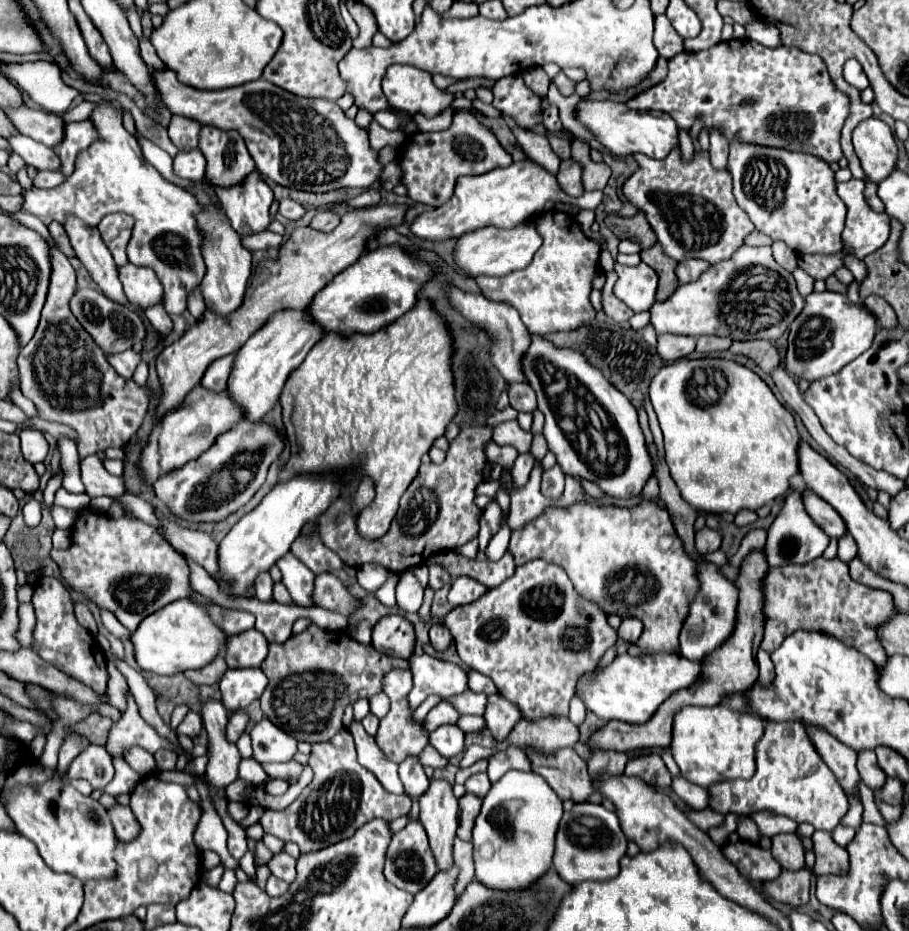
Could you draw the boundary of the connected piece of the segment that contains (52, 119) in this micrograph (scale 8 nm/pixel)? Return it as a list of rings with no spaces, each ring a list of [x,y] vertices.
[[[20,104],[18,108],[6,108],[4,112],[10,116],[14,128],[20,134],[26,134],[36,142],[54,146],[62,140],[64,122],[56,114],[50,114],[46,110],[36,110],[30,104]]]

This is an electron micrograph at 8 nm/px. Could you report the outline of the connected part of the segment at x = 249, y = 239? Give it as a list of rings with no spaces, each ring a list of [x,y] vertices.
[[[254,232],[254,234],[242,234],[242,246],[248,248],[250,252],[256,252],[256,250],[270,250],[270,248],[280,248],[280,242],[282,242],[282,236],[274,234],[274,232]]]

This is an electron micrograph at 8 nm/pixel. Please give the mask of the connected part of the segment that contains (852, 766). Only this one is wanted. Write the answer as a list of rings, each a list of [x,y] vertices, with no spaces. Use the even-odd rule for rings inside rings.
[[[804,724],[804,726],[808,730],[808,736],[810,736],[814,748],[822,756],[822,760],[832,768],[832,772],[838,778],[844,792],[856,794],[858,782],[860,782],[860,774],[856,770],[856,752],[852,748],[848,748],[846,744],[834,740],[834,736],[830,736],[824,728],[810,726],[810,724]]]

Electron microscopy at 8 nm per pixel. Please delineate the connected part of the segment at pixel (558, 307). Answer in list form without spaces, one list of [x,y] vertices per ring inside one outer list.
[[[550,210],[530,220],[538,224],[538,232],[544,238],[544,244],[534,254],[534,260],[524,270],[510,272],[506,276],[478,276],[476,284],[486,298],[512,304],[520,312],[520,318],[530,334],[574,330],[596,318],[596,310],[588,296],[592,290],[592,278],[598,272],[600,246],[586,238],[580,224],[564,212]]]

